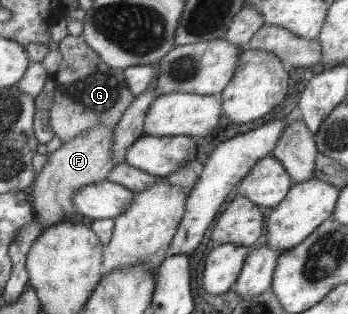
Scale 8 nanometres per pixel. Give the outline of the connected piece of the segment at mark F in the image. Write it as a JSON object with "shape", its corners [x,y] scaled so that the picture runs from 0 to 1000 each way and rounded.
{"shape":[[[273,398],[236,414],[195,449],[178,452],[158,481],[132,494],[132,519],[98,564],[98,580],[80,602],[98,662],[101,707],[118,717],[118,732],[164,707],[218,707],[233,694],[210,656],[207,618],[244,589],[302,573],[325,535],[322,465],[325,404]]]}

